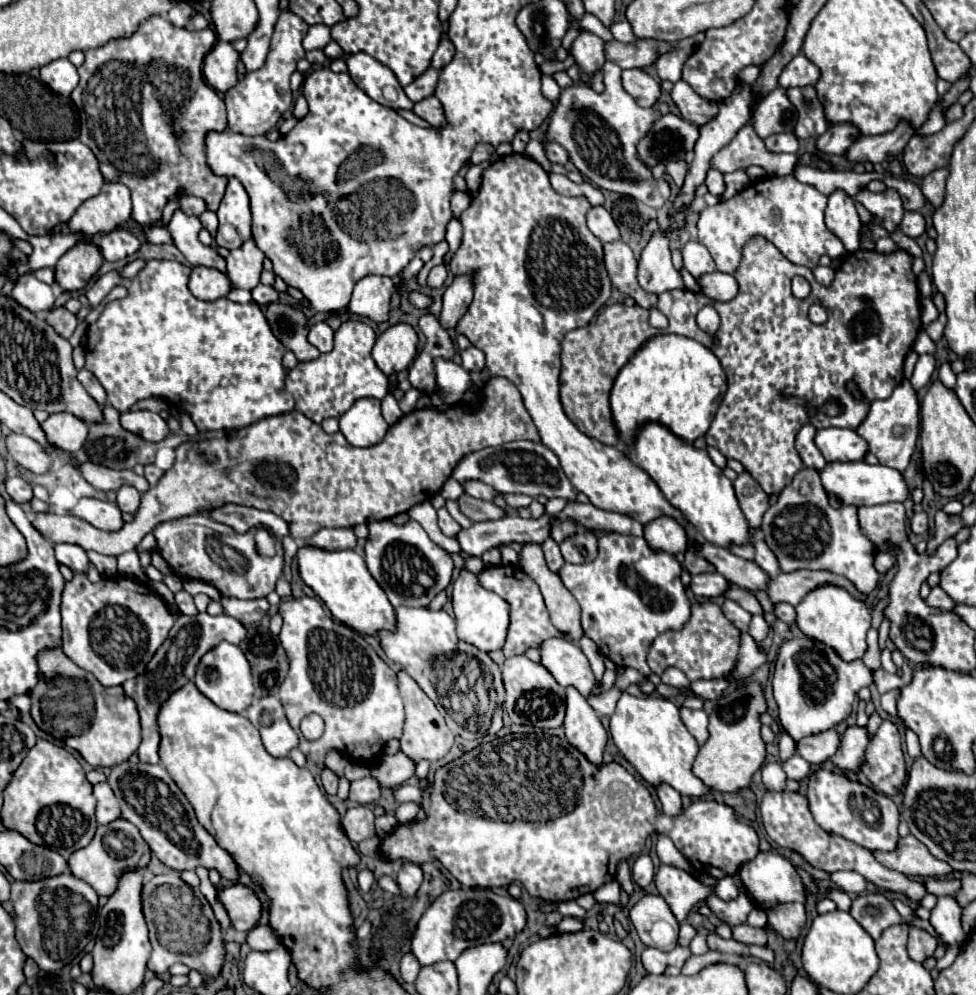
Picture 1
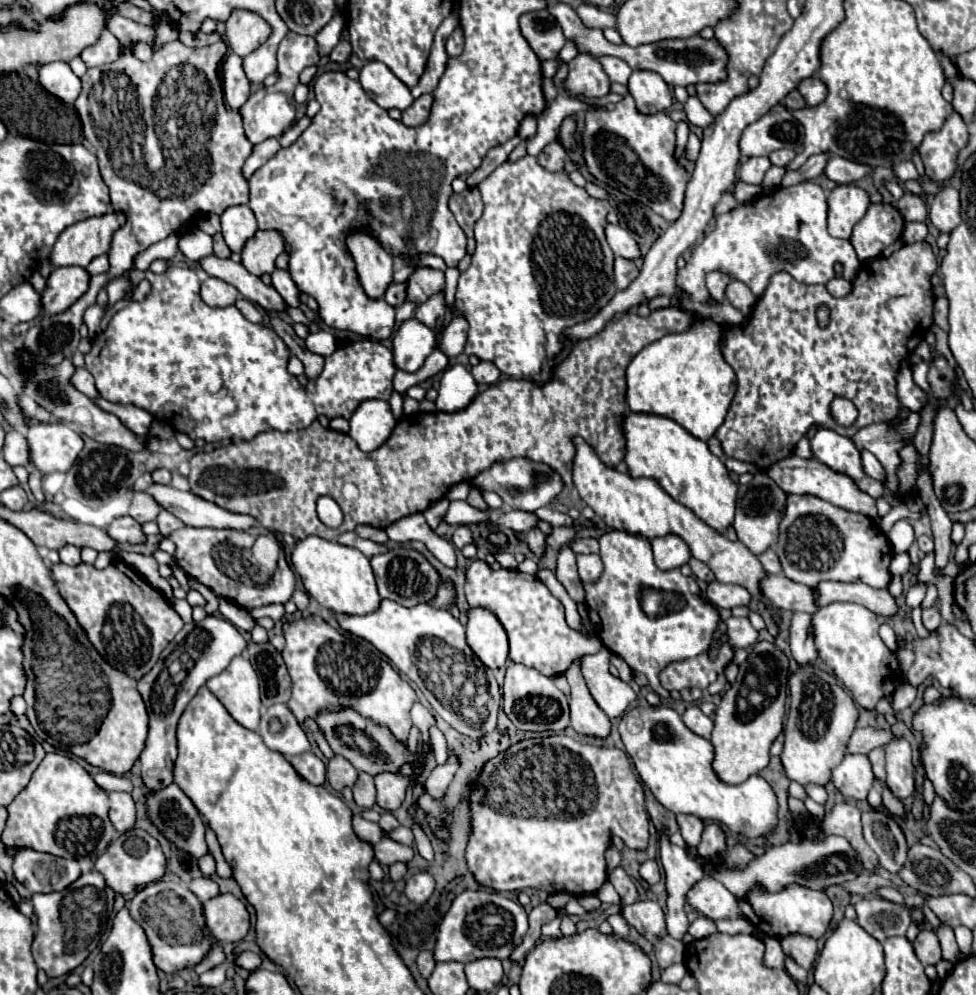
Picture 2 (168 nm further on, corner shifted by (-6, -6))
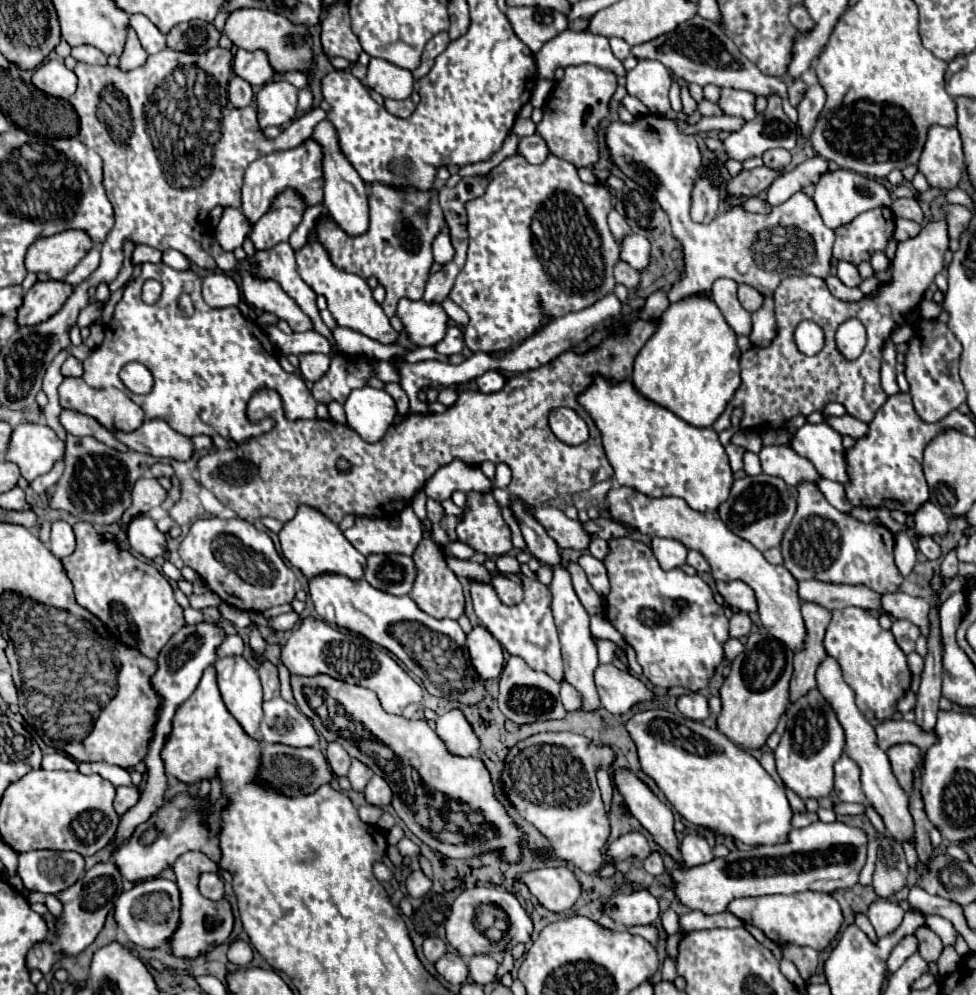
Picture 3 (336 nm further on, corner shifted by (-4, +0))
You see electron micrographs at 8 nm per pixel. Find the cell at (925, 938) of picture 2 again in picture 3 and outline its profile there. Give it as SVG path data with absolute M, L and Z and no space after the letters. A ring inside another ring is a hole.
M919 927L917 929L917 939L919 939L919 955L931 963L931 961L937 961L937 957L941 955L943 951L943 943L939 939L937 933L933 933L931 929L927 927Z

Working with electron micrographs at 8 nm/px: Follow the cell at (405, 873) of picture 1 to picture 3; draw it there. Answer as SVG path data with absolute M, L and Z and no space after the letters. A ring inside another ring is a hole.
M421 869L411 871L411 875L407 877L407 893L411 897L423 897L429 889L431 889L431 879L427 879Z

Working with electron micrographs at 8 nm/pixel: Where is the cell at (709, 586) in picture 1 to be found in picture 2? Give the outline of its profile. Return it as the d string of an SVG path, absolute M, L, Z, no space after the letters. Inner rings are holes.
M713 581L707 585L707 599L719 609L733 609L737 605L749 605L751 593L735 583L719 583Z

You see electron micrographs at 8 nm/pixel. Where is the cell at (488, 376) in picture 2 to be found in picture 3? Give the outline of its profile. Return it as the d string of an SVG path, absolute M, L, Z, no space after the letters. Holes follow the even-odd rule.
M489 371L489 373L483 373L481 377L477 377L477 387L481 393L495 393L495 391L501 391L505 385L505 379L501 373L497 371Z

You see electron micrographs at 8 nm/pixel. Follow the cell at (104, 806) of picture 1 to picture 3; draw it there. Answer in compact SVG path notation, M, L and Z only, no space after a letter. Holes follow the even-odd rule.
M117 787L115 797L115 811L123 815L127 809L131 809L139 801L139 789L137 787Z

